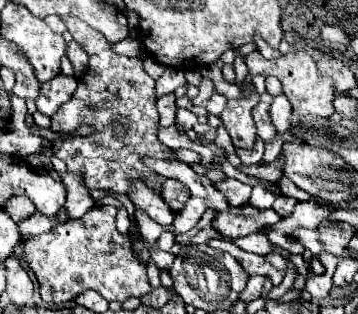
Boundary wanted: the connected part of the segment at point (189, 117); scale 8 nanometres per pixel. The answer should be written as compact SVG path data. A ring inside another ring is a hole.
M178 109L176 111L176 129L178 131L186 133L188 129L194 127L194 123L196 123L196 115L192 111L188 111L188 109Z

